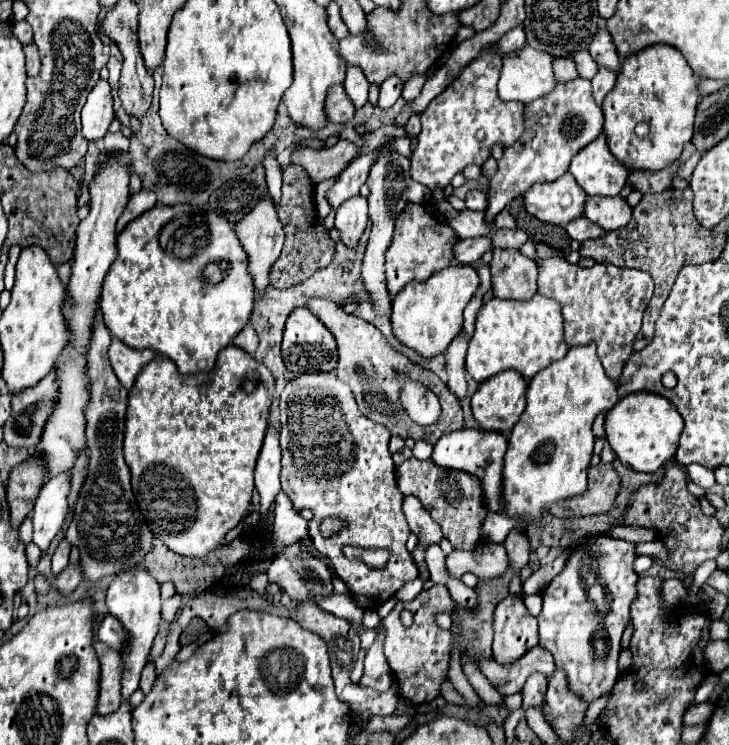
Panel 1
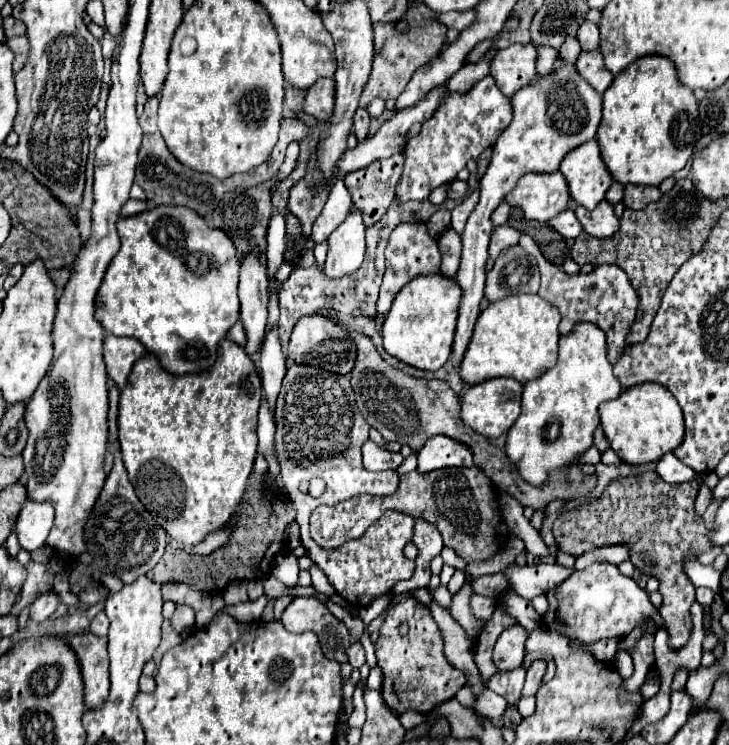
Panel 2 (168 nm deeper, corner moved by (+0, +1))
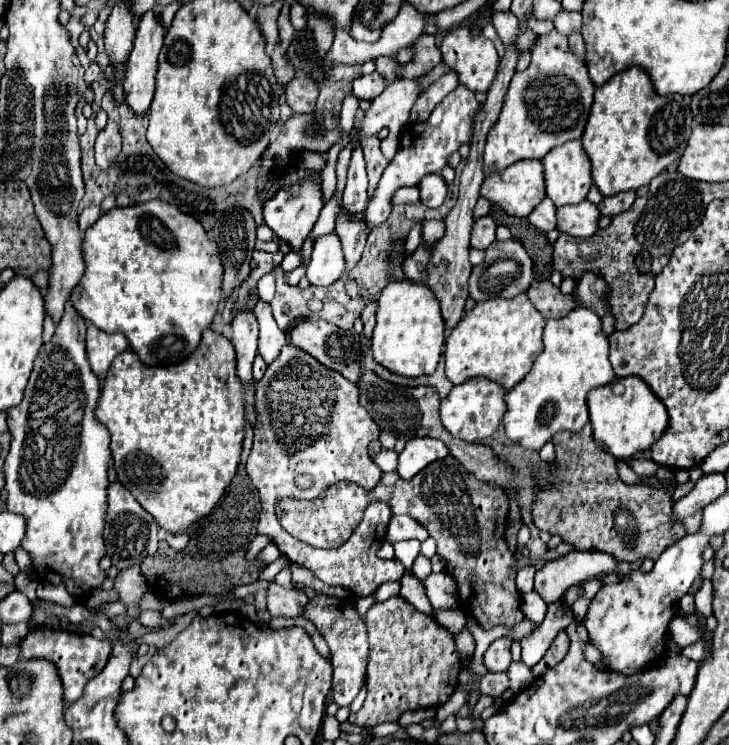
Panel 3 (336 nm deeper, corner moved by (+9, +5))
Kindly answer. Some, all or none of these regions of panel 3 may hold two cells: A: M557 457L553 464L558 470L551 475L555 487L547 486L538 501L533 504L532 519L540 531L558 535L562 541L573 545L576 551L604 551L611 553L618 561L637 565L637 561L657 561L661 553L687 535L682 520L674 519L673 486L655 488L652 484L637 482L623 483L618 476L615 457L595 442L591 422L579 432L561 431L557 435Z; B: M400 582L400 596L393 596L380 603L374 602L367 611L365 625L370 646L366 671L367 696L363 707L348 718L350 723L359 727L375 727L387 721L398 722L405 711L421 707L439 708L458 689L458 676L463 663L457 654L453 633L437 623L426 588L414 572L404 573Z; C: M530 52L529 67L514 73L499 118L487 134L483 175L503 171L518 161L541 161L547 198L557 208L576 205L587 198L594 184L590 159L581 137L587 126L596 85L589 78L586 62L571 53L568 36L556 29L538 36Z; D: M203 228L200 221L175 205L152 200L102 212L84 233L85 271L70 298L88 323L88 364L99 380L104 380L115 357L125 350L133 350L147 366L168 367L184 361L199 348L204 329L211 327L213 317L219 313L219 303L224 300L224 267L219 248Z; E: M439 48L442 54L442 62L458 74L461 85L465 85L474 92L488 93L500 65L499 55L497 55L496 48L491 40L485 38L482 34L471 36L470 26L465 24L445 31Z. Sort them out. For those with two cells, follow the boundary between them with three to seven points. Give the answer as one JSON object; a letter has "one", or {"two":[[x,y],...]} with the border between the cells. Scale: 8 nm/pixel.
{"A":"one","B":{"two":[[400,596],[408,600],[420,612],[433,617]]},"C":{"two":[[580,140],[573,139],[558,144],[540,160]]},"D":{"two":[[88,324],[92,323],[109,333],[120,332],[128,340],[128,345],[131,348]]},"E":"one"}

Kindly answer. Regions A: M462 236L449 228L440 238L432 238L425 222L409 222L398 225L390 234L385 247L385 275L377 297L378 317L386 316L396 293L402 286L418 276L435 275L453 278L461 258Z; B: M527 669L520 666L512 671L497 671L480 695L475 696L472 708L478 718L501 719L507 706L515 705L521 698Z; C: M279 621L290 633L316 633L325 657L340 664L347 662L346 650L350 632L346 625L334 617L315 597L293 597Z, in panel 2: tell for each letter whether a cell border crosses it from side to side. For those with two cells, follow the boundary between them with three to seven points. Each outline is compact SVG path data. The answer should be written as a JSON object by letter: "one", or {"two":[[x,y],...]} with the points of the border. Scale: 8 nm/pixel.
{"A":{"two":[[437,238],[436,244],[440,256],[439,271]]},"B":{"two":[[487,685],[498,694],[509,704]]},"C":"one"}

